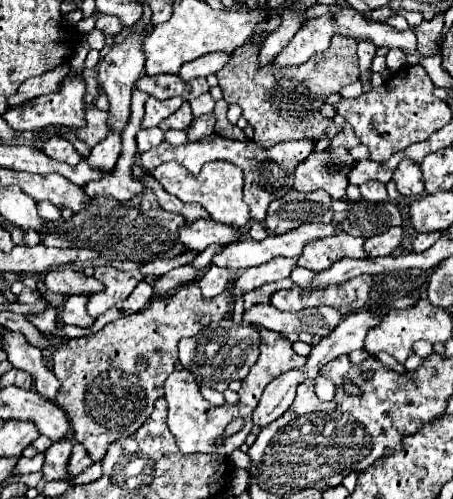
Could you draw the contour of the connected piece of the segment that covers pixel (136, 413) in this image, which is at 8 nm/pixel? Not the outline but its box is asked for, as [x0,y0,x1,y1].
[53,281,233,461]

